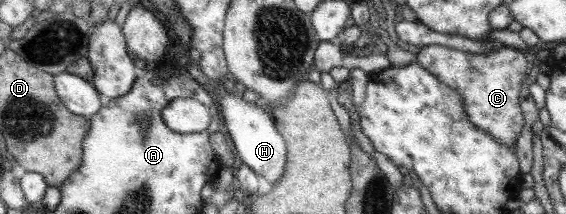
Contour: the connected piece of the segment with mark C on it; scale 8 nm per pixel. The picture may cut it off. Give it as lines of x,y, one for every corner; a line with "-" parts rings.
444,45
420,48
416,61
437,79
456,90
465,103
465,114
478,129
509,146
523,131
523,113
519,107
521,81
527,75
527,59
511,46
503,45
489,54
474,54

